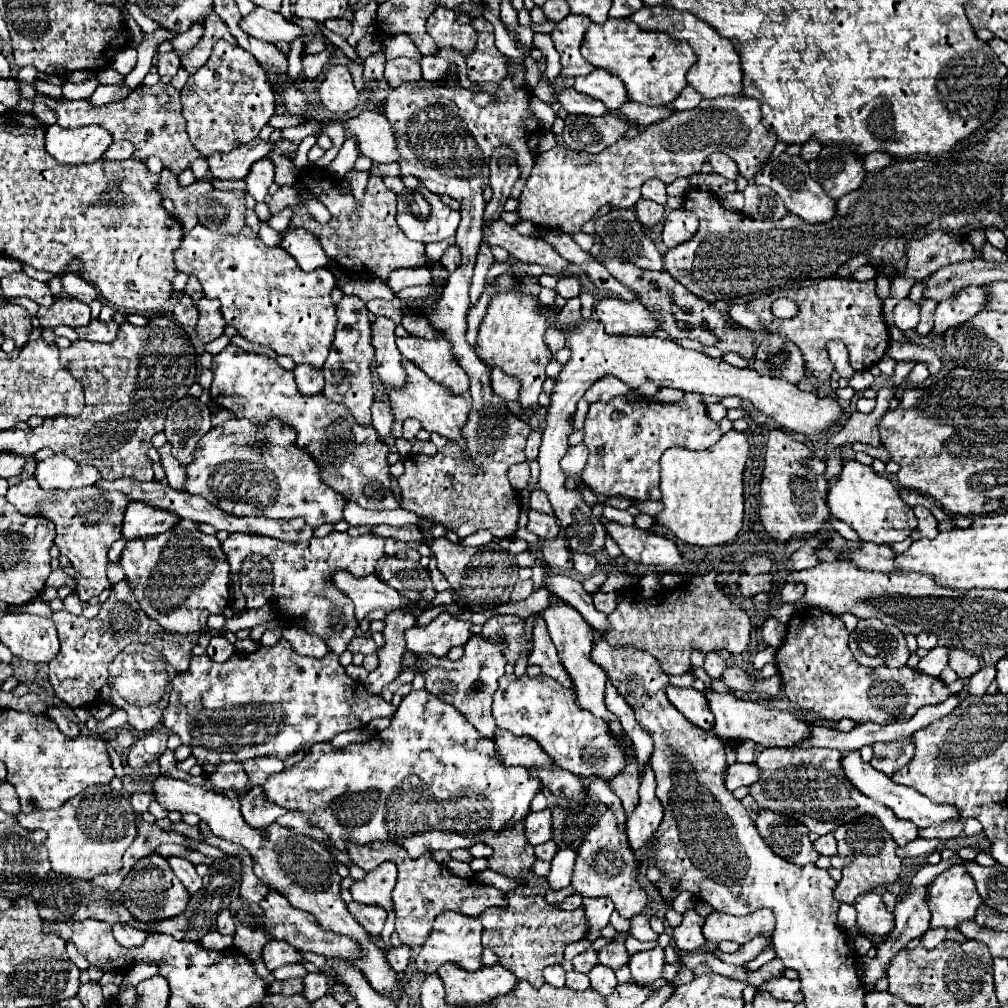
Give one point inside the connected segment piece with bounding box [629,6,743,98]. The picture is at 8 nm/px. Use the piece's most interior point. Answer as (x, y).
(717, 72)

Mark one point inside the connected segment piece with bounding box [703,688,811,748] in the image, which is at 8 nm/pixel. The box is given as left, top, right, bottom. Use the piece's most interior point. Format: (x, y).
(735, 718)

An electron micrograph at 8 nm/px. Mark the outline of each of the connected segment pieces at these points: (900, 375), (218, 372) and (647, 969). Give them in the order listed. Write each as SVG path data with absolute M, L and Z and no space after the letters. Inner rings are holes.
M909 360L899 362L899 364L895 366L895 376L891 378L891 380L893 380L893 384L901 384L901 382L909 376L909 372L913 370L913 366L915 366L915 362L909 362Z
M229 344L221 354L213 356L211 372L213 372L211 398L219 408L225 408L225 410L233 412L235 418L247 418L253 424L267 424L267 420L277 418L279 422L291 426L297 432L297 442L295 444L299 448L307 450L317 460L323 482L327 482L331 488L335 488L335 492L339 492L345 500L357 502L359 506L363 506L367 510L393 510L393 508L399 508L399 504L395 502L395 496L391 492L389 462L387 462L389 446L379 442L379 436L377 436L373 426L357 424L357 420L351 416L351 412L347 412L347 408L327 400L323 394L303 396L297 390L293 372L289 372L285 368L279 368L279 364L273 358L243 352L241 348L237 348L233 344ZM337 422L339 422L339 430L327 430L329 426L335 426Z
M655 946L653 950L637 952L629 960L629 970L637 984L659 980L663 974L663 966L665 966L665 954L661 946Z

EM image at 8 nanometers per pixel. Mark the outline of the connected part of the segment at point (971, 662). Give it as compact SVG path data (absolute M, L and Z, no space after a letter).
M951 650L949 666L959 674L959 678L971 678L981 668L979 658L965 650Z

